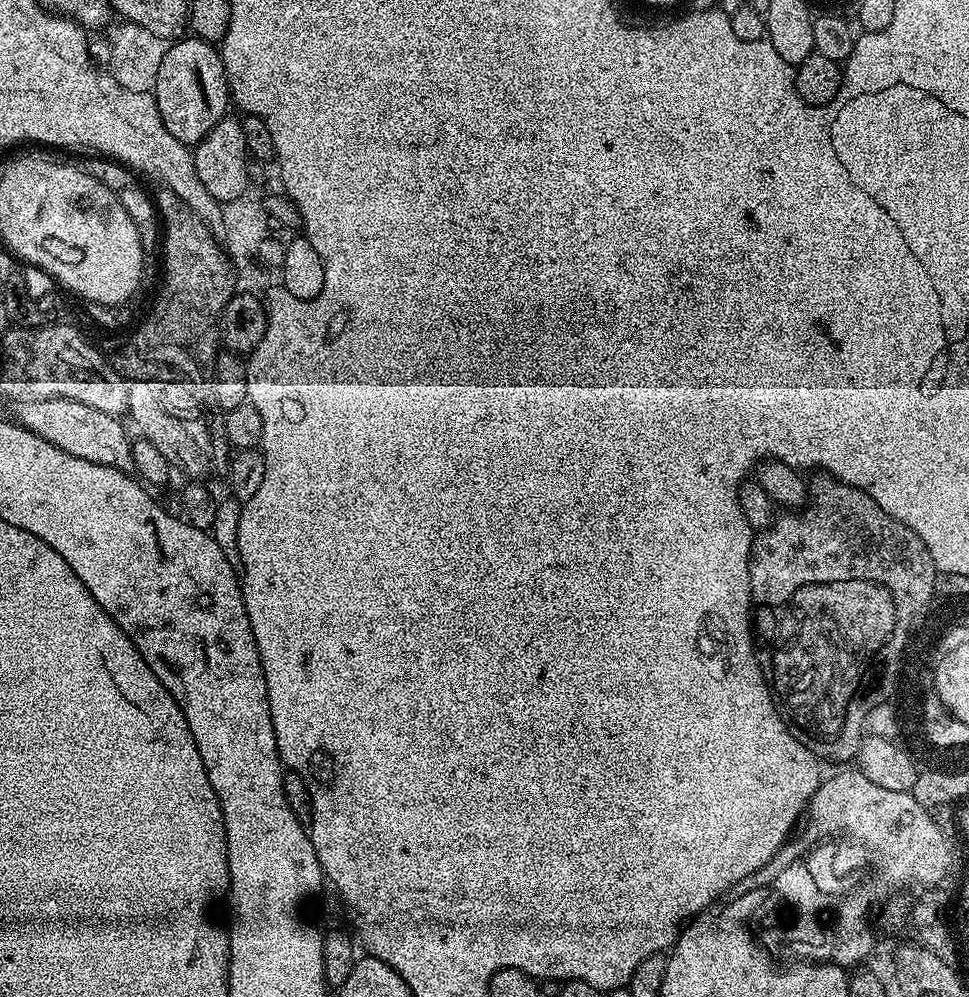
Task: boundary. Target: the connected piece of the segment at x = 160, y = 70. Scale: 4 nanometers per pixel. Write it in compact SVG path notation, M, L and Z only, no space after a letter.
M180 38L169 43L165 48L168 49L165 50L164 57L156 68L156 78L154 77L154 95L158 114L162 114L162 122L166 122L166 130L170 130L170 134L174 134L178 142L195 146L202 138L206 138L206 134L210 134L210 130L214 130L214 126L219 120L224 119L229 111L228 75L224 72L224 63L219 51L207 40Z

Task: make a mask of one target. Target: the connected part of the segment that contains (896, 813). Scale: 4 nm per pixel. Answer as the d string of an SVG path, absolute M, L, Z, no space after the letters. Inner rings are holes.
M859 770L851 771L840 772L829 780L828 777L821 779L806 809L804 833L789 839L776 852L775 863L784 864L784 870L774 876L775 883L819 880L824 892L848 892L848 884L872 884L872 888L884 888L884 892L896 888L896 884L920 884L920 880L928 880L928 889L943 885L952 868L952 848L931 816L933 813L920 805L911 792L885 790L870 782ZM804 860L808 860L808 872L816 875L804 876Z

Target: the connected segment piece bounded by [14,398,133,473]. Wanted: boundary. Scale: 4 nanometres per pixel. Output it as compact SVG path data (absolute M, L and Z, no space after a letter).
M70 398L21 400L15 408L15 423L38 434L38 438L46 438L50 446L58 446L58 450L66 450L66 454L74 454L74 458L86 458L86 462L117 468L120 472L133 471L132 440L117 417L102 414L102 410L94 410L94 406Z

